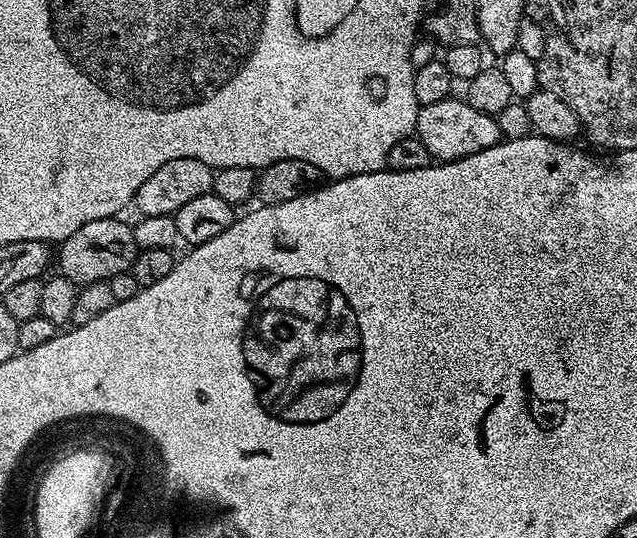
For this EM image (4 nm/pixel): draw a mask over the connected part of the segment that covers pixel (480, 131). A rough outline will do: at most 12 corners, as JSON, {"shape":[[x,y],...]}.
{"shape":[[449,96],[421,106],[414,131],[436,162],[502,141],[493,115]]}

